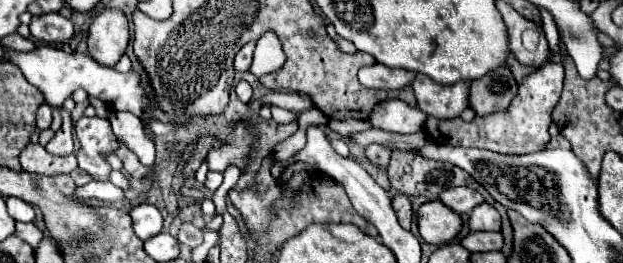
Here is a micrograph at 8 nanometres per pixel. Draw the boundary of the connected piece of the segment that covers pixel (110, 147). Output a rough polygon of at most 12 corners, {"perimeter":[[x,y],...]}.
{"perimeter":[[83,115],[75,123],[79,169],[109,181],[105,157],[119,141],[109,119]]}

